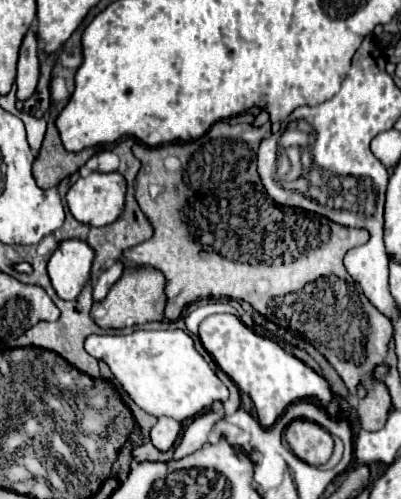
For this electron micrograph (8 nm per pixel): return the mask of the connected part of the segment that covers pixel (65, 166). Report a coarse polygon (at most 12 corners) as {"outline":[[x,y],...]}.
{"outline":[[52,102],[46,138],[32,166],[44,190],[74,174],[94,148],[66,152],[56,120],[62,102]]}

